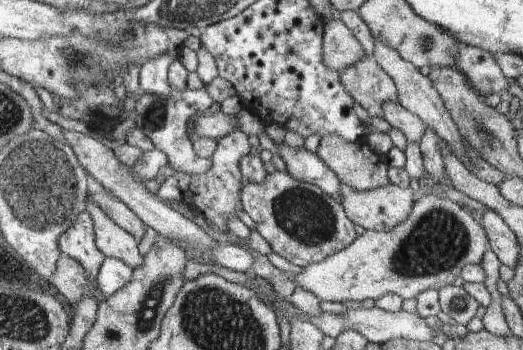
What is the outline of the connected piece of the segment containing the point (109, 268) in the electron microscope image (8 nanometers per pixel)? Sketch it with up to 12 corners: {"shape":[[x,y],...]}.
{"shape":[[105,257],[96,284],[106,298],[128,284],[133,268]]}

